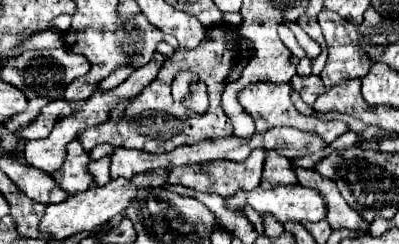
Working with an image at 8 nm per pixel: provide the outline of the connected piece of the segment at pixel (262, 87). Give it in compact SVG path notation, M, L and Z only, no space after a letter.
M274 82L248 84L244 90L238 92L238 102L254 118L256 132L266 132L276 126L292 126L292 128L306 130L306 132L318 132L326 142L332 142L336 138L336 132L338 132L336 122L322 122L314 116L304 116L294 108L294 104L290 100L290 84L274 84Z

